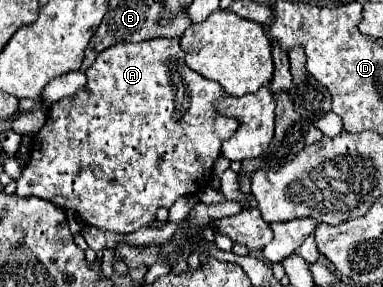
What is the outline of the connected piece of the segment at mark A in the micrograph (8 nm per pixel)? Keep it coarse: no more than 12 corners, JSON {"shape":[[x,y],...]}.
{"shape":[[178,40],[48,108],[18,196],[130,234],[210,185],[240,120]]}

